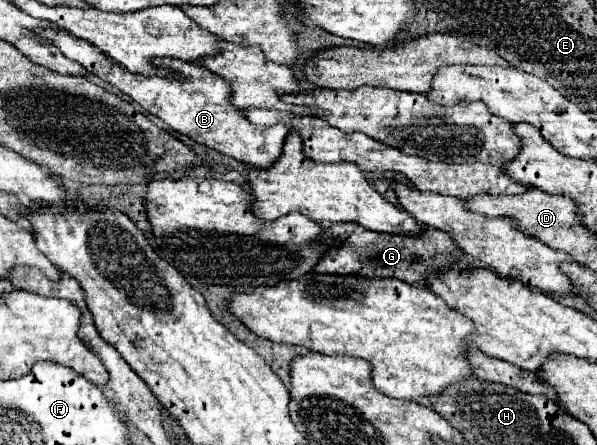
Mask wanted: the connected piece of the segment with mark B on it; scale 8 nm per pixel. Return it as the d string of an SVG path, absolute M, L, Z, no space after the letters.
M39 31L41 37L53 41L61 53L65 53L69 59L81 63L91 71L93 75L101 77L103 81L111 83L125 95L129 95L133 101L137 101L147 113L159 117L165 121L171 129L191 137L195 143L207 145L209 149L215 149L223 155L229 155L249 167L267 169L273 167L273 163L281 157L285 139L291 131L291 127L285 125L253 125L241 109L237 109L231 103L231 83L219 75L213 75L199 63L189 63L181 59L161 59L165 67L173 67L173 71L181 71L181 75L187 77L187 81L181 79L161 79L161 77L145 77L145 75L133 75L113 59L109 59L105 53L97 51L91 43L85 43L83 39L77 39L65 31Z

